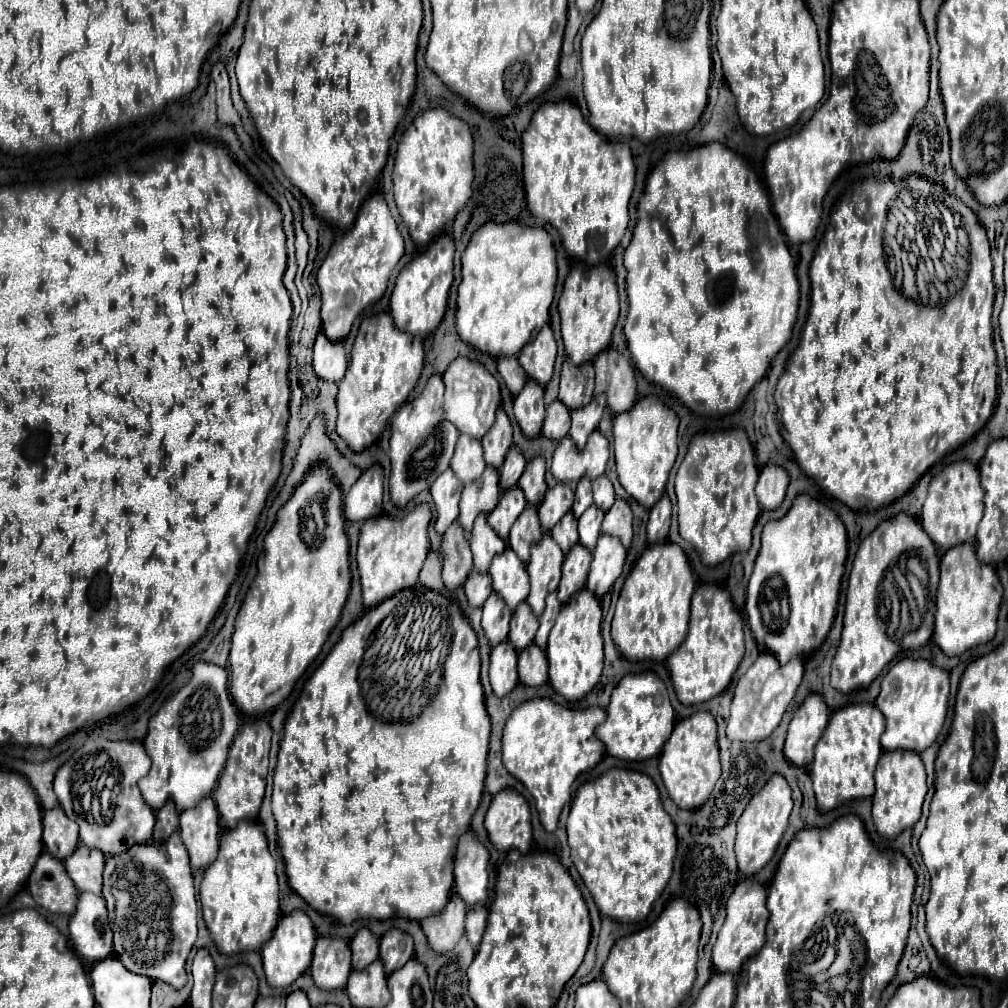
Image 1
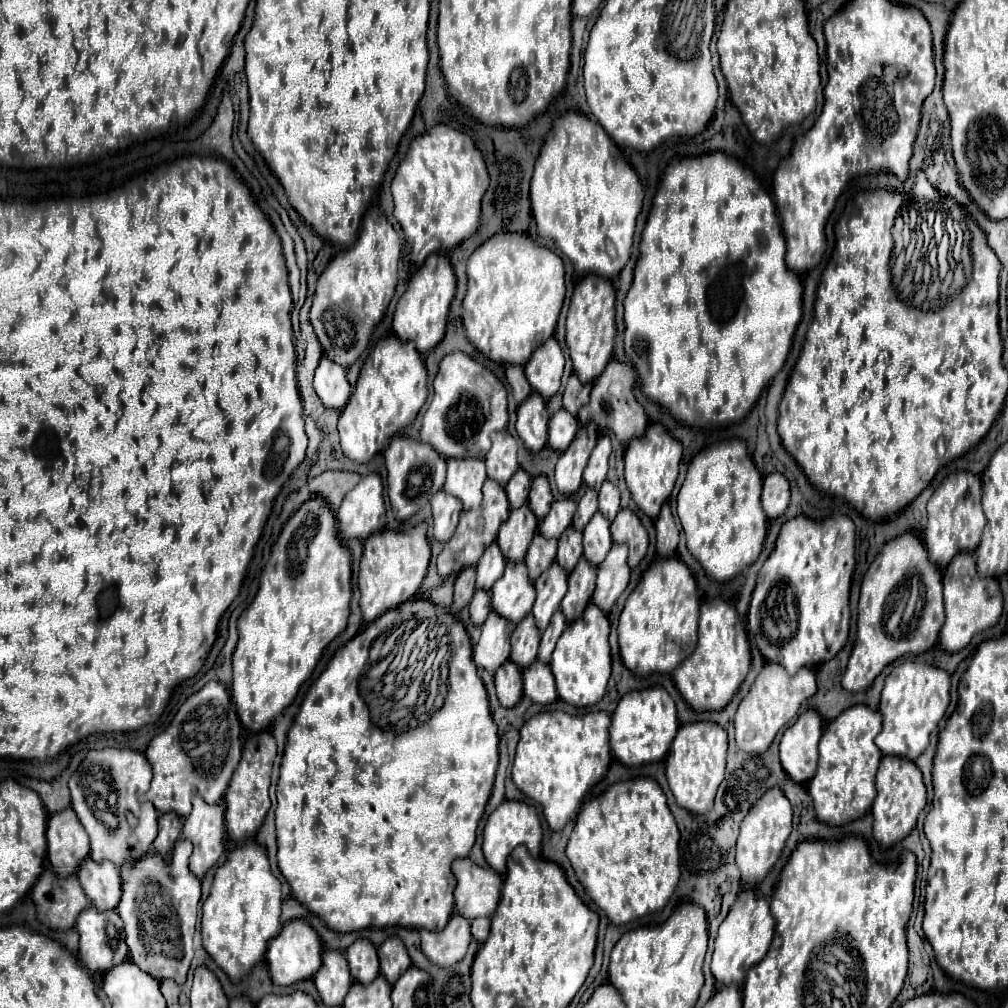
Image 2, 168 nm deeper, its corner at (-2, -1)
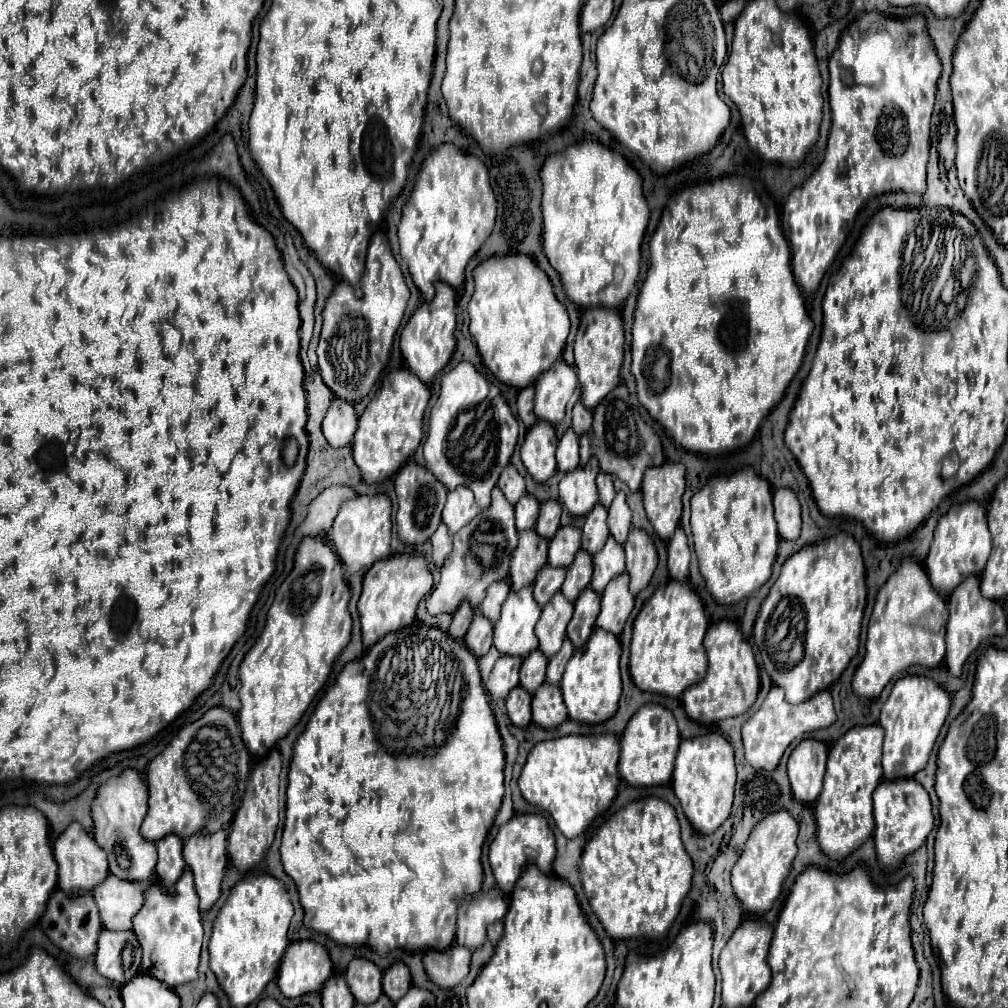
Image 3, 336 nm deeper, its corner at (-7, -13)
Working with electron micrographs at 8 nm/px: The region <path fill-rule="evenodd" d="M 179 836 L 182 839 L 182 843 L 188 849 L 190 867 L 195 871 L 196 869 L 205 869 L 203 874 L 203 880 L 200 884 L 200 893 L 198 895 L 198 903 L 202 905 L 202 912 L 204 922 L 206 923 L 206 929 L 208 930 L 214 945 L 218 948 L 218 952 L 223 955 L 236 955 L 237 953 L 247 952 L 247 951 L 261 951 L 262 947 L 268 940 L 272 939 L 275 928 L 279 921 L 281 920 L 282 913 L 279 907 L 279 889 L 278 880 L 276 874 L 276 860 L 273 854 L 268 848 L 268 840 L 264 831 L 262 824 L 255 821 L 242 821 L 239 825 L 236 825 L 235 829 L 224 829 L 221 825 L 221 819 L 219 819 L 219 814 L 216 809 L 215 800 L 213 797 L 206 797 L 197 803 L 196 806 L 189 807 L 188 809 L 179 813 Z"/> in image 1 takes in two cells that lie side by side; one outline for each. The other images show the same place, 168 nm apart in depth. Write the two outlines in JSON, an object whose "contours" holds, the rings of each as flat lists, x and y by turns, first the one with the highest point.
{"contours":[[[212,796,179,813,179,836,188,849,193,871,206,869,215,862,222,830,221,819]],[[242,821,235,829,222,830,219,853,206,867,198,895,206,929,220,954,261,951,281,920,277,861,268,845,262,824,255,821]]]}

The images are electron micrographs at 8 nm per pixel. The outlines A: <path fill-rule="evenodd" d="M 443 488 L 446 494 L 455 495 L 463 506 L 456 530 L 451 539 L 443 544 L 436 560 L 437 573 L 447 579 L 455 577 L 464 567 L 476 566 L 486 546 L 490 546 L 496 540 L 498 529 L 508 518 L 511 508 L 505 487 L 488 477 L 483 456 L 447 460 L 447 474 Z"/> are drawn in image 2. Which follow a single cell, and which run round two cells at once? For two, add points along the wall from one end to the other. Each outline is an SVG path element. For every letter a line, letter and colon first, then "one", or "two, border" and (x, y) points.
A: two, border (488, 477), (482, 484), (482, 496), (478, 506), (463, 510)

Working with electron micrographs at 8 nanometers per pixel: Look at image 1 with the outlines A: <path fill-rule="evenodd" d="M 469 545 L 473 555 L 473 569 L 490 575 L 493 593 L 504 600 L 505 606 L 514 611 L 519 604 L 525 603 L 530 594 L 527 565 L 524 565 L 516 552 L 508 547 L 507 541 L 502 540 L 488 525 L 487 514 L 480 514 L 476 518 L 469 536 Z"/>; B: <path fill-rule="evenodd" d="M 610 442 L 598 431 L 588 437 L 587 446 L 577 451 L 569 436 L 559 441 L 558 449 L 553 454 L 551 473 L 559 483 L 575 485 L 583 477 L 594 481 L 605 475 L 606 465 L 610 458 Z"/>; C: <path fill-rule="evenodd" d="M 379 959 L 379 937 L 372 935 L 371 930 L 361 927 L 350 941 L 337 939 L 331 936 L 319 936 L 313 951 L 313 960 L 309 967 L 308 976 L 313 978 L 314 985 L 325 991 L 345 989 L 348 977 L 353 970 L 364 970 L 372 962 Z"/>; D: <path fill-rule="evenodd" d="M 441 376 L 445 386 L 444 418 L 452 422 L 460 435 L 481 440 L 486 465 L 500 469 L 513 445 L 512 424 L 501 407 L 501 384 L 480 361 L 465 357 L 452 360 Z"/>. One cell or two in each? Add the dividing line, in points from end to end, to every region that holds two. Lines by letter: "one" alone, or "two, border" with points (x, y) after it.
A: two, border (507, 545), (504, 551), (491, 561), (487, 572)
B: one
C: two, border (349, 941), (350, 965), (353, 969)
D: two, border (501, 407), (495, 412), (495, 419), (491, 427), (481, 439)

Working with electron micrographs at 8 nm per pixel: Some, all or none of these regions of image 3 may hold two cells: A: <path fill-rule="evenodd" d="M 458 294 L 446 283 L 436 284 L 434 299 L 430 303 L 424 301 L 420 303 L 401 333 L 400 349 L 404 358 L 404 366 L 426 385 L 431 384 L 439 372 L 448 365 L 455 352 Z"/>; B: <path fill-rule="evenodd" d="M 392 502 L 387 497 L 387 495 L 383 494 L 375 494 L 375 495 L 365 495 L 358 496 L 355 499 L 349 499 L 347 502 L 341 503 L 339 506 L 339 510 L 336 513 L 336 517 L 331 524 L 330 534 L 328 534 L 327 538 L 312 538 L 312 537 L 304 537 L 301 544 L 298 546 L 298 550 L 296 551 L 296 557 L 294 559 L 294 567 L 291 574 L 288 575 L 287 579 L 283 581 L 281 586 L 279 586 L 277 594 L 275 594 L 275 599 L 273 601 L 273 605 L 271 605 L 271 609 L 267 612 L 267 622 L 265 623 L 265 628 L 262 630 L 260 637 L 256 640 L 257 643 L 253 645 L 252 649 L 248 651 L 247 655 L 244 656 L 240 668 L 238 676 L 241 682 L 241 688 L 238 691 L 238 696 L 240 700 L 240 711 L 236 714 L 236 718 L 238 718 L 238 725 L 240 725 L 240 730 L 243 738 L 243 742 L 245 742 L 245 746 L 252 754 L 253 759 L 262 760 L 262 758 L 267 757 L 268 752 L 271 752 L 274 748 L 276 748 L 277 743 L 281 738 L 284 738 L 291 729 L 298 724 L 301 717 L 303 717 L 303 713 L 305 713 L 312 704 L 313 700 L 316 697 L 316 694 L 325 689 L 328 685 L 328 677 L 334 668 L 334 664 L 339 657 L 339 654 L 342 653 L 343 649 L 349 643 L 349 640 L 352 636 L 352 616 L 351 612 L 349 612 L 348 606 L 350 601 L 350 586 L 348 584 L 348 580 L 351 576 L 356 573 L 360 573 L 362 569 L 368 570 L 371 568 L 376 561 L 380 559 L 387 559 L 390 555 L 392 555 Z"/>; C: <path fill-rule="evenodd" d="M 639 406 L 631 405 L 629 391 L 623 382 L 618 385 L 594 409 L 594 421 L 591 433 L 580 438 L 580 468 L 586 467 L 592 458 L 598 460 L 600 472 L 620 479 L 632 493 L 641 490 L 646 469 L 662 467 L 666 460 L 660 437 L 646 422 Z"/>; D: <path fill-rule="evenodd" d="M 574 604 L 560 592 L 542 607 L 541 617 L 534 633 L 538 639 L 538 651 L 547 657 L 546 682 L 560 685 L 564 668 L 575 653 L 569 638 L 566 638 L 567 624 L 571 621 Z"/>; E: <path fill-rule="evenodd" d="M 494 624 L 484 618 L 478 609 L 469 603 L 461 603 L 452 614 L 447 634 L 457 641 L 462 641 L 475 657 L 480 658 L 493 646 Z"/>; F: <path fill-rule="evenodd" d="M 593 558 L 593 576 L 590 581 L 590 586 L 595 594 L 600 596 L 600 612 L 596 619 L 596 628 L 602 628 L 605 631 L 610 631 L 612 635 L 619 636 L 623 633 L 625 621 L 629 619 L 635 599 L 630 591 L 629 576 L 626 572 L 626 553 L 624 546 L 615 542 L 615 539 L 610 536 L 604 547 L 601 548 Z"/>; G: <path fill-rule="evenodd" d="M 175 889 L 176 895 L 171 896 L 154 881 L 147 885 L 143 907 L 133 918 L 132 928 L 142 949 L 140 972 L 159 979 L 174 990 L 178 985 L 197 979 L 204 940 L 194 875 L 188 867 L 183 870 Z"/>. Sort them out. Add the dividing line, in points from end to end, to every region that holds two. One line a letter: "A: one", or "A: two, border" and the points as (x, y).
A: one
B: two, border (327, 538), (327, 543), (343, 566), (343, 574), (347, 580)
C: one
D: two, border (565, 637), (558, 650), (547, 659)
E: two, border (475, 609), (470, 625), (462, 640)
F: two, border (625, 572), (613, 578), (603, 589), (600, 596)
G: one

